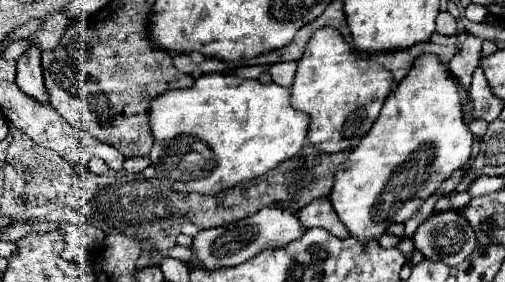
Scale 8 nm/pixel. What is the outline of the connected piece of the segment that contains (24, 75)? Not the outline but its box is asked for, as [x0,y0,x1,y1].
[16,45,48,103]

